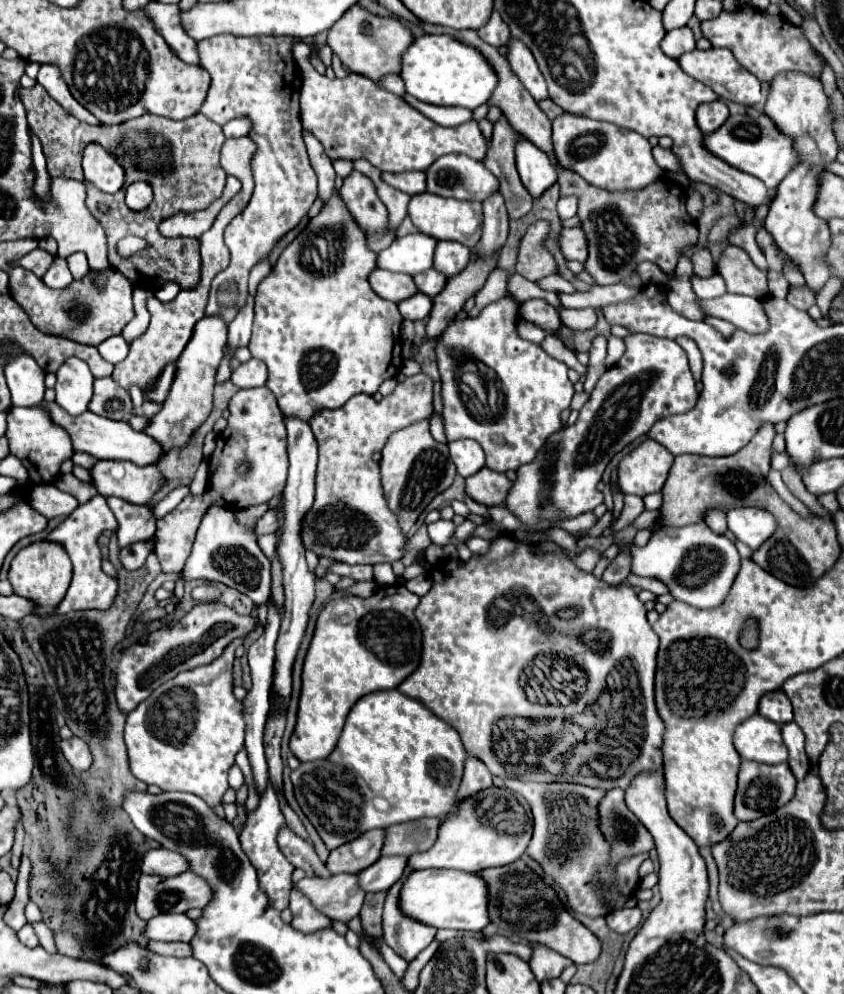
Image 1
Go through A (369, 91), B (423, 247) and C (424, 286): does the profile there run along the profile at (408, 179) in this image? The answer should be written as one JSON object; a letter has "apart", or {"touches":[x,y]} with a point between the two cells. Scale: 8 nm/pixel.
{"A":{"touches":[402,172]},"B":"apart","C":"apart"}

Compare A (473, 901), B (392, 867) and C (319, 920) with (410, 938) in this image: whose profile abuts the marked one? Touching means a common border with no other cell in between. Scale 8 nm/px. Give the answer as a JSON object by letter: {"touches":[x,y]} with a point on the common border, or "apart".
{"A":{"touches":[406,913]},"B":{"touches":[397,881]},"C":"apart"}

